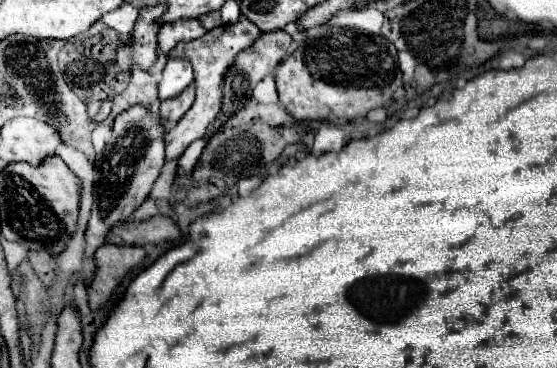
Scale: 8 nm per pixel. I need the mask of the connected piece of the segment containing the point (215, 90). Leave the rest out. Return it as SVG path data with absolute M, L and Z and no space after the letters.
M240 17L240 21L236 25L222 25L216 27L212 31L208 31L204 37L188 41L188 43L180 43L168 57L174 59L186 59L192 63L194 67L194 85L196 85L196 101L190 107L190 111L176 123L176 127L168 129L164 135L164 143L166 143L166 161L178 159L186 147L196 141L202 139L208 131L208 125L216 119L216 115L220 113L220 105L222 105L222 91L220 91L220 83L224 73L228 71L230 63L234 63L236 55L240 51L244 51L246 47L250 47L250 43L254 43L254 39L258 39L262 33L258 31L258 27L254 27L254 23L250 23L246 17Z

